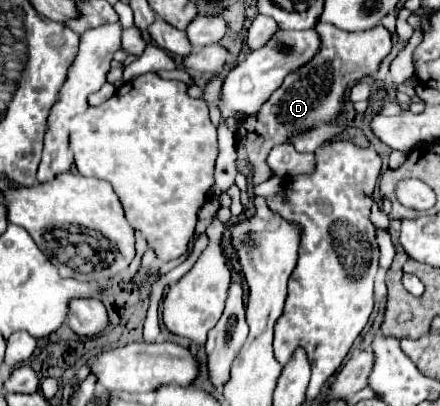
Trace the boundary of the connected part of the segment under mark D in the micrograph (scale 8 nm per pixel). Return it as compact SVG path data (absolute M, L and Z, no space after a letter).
M319 22L315 26L321 46L319 52L301 68L287 74L283 84L271 98L255 112L237 124L237 156L245 156L245 174L251 182L265 182L273 176L265 158L277 144L291 144L295 134L307 132L323 122L333 122L343 112L343 98L347 90L379 70L385 56L391 52L391 34L379 24L373 30L349 34L335 26Z

